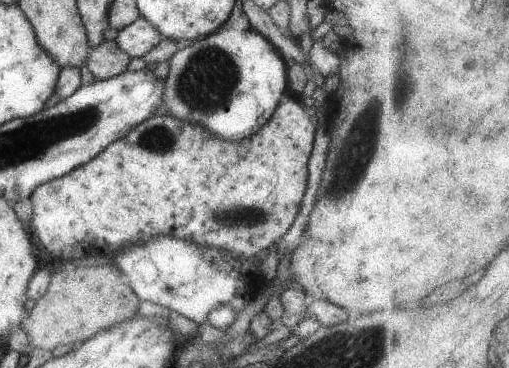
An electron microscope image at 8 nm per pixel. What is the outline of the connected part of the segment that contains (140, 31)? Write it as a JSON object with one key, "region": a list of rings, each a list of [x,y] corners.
{"region":[[[140,17],[129,26],[121,28],[113,42],[117,44],[117,48],[121,48],[133,59],[133,57],[145,56],[161,40],[161,34],[157,34],[153,24]]]}

